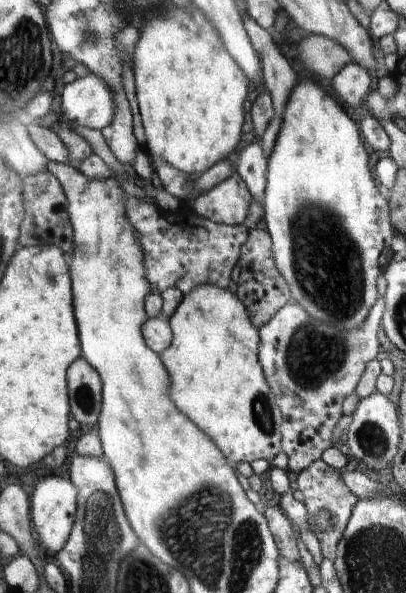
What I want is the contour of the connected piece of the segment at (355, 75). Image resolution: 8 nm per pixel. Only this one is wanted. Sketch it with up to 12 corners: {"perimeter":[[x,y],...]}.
{"perimeter":[[353,61],[333,78],[344,102],[364,107],[372,76]]}

